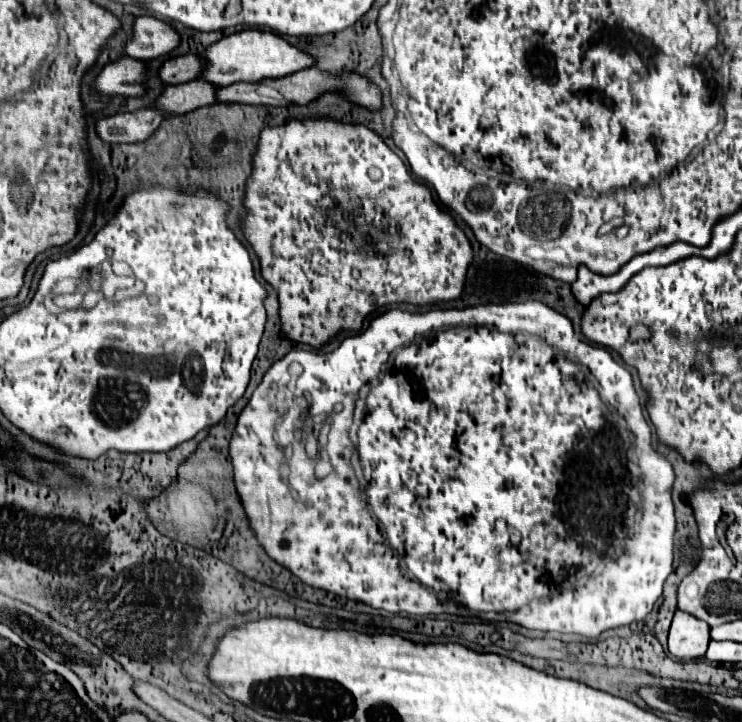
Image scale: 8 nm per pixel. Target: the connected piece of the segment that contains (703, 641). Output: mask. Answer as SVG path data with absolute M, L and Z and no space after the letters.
M677 610L669 630L669 652L681 660L701 658L709 644L709 624L689 616L689 612Z

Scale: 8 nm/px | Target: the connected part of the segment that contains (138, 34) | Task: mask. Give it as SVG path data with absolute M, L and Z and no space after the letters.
M139 16L133 24L133 38L125 46L125 54L137 60L153 60L173 52L181 42L177 30L155 18L155 16Z

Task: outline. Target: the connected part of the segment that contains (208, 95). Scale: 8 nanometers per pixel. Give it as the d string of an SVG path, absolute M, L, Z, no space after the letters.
M191 80L185 84L169 86L163 96L157 100L157 108L163 108L165 112L173 114L185 114L201 106L217 104L217 90L221 86L217 84L203 84L201 80Z

